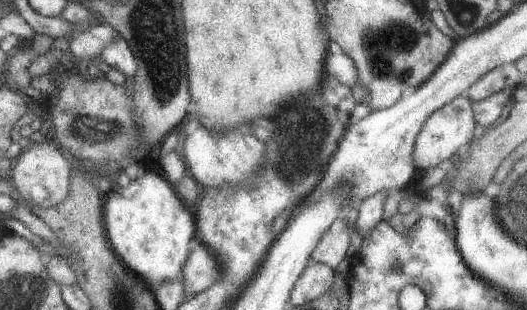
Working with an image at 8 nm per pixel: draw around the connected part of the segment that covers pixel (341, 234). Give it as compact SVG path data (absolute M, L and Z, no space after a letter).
M342 215L331 222L312 249L309 256L310 262L326 264L334 269L338 266L338 263L346 256L346 250L350 244L350 228L346 226L346 223L346 217Z

